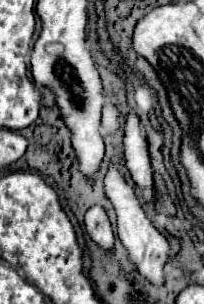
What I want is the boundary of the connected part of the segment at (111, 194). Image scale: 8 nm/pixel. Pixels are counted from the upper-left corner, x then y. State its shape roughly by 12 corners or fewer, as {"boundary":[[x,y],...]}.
{"boundary":[[118,151],[104,193],[118,215],[118,237],[136,269],[164,283],[168,235],[146,215],[120,171]]}

